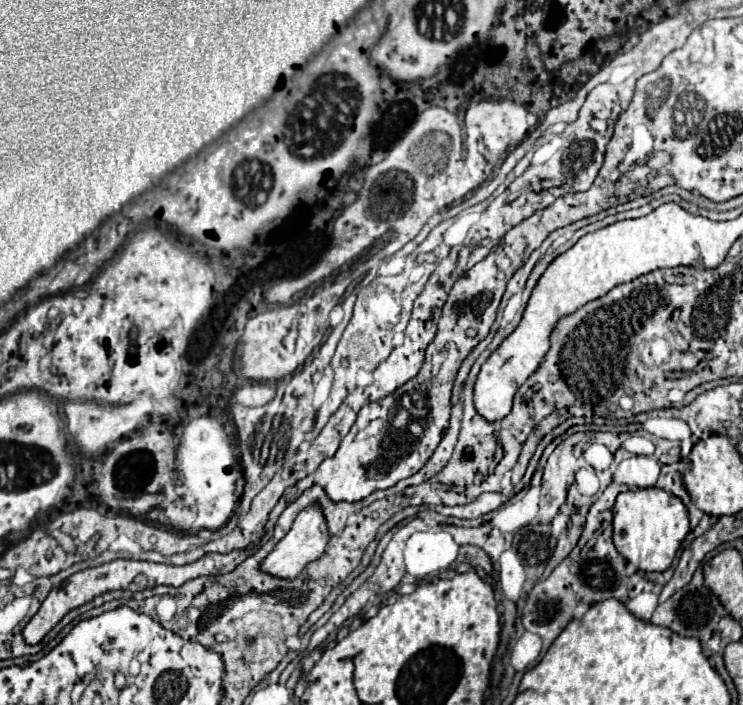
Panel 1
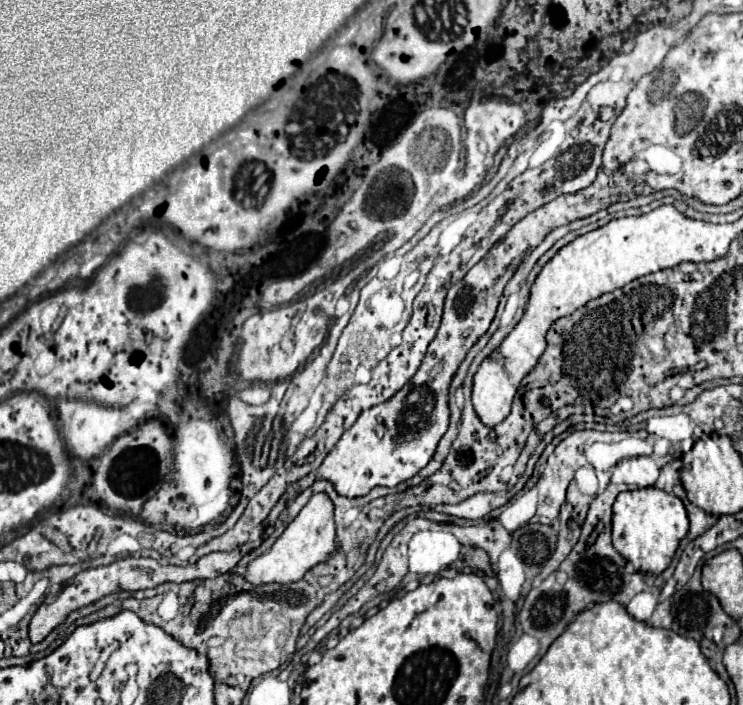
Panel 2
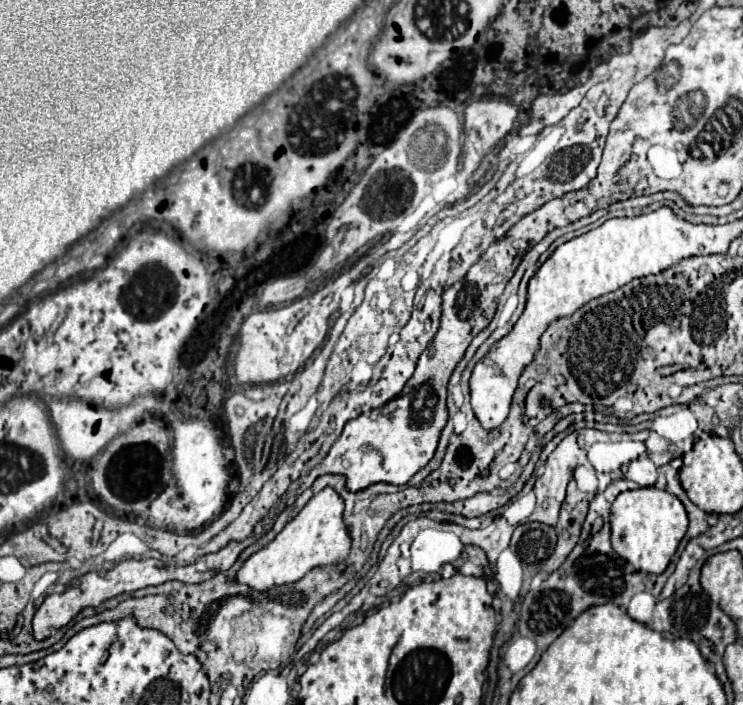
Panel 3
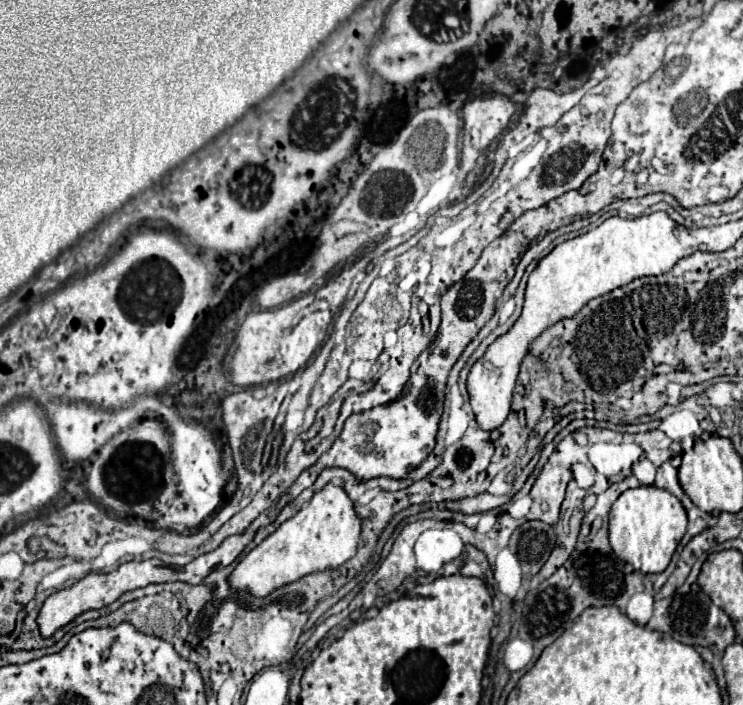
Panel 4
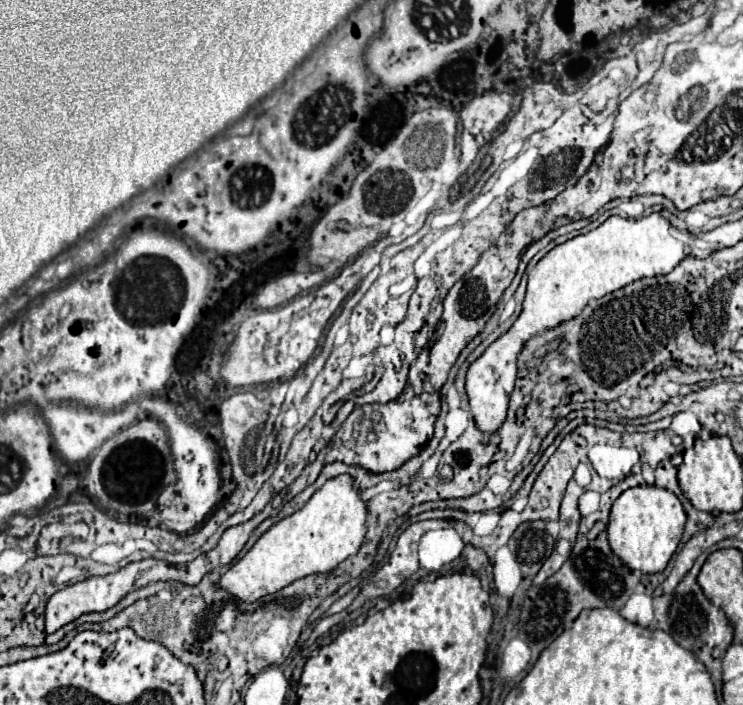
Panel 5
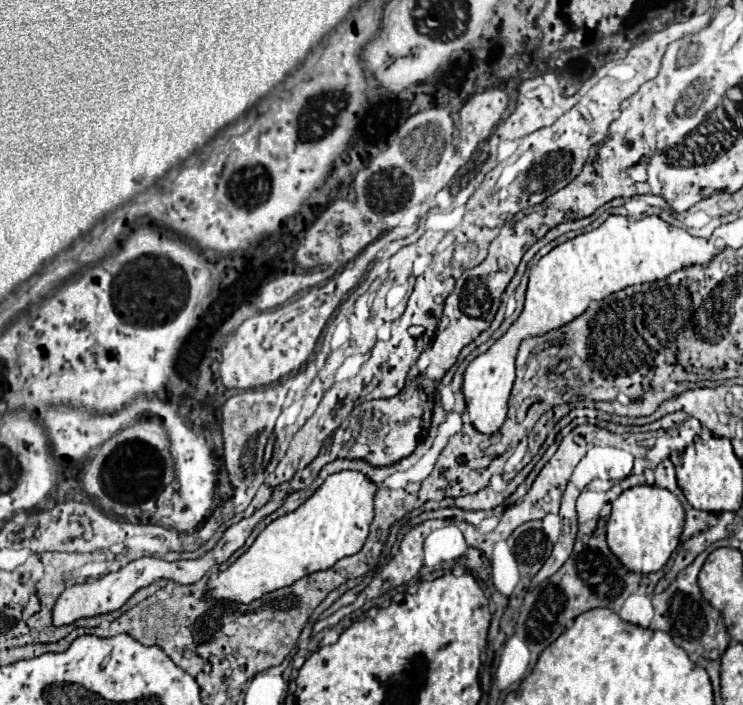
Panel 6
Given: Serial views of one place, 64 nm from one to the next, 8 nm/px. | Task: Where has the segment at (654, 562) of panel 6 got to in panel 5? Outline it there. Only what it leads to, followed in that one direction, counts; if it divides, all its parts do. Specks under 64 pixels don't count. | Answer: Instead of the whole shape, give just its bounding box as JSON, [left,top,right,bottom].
[608,486,686,574]

